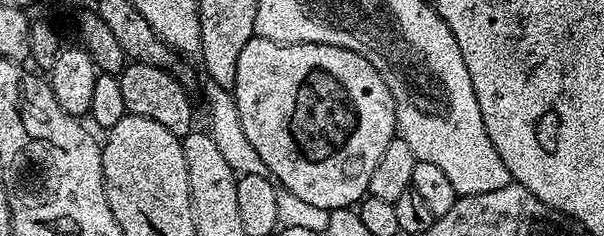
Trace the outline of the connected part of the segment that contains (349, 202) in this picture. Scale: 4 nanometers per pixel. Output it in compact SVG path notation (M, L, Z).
M254 36L248 41L246 48L242 48L242 56L238 56L238 76L234 97L238 108L238 120L242 120L242 132L246 132L246 138L250 140L250 144L254 144L254 152L262 156L265 171L283 189L294 192L298 200L306 200L306 204L314 204L326 211L337 210L343 206L355 207L368 194L370 176L378 160L382 160L382 152L386 152L386 148L398 134L394 95L390 92L386 80L382 80L382 76L374 68L374 64L370 64L370 60L366 60L364 54L330 44L314 44L313 42L286 44Z

